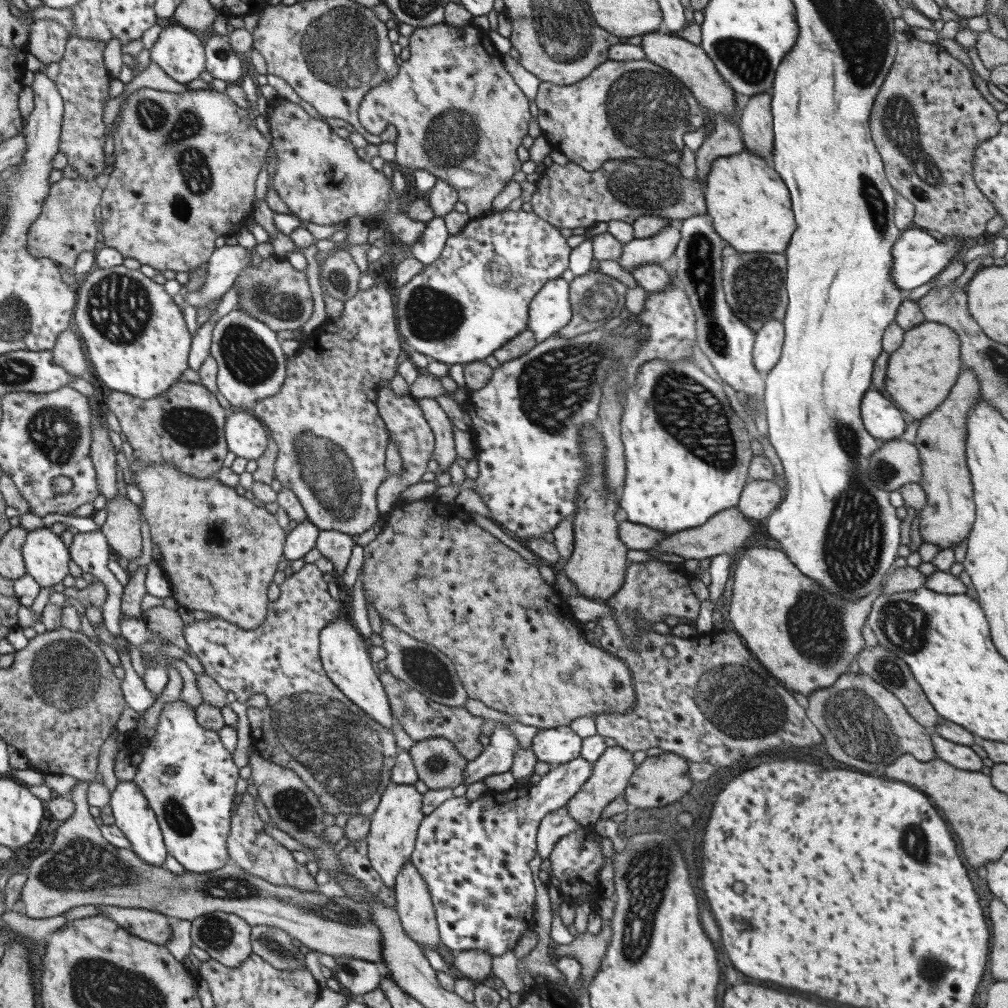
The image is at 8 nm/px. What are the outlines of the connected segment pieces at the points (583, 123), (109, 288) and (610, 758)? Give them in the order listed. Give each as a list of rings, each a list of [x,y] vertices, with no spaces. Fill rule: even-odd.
[[[644,58],[642,60],[618,62],[608,59],[602,64],[599,64],[584,80],[576,84],[568,86],[558,86],[550,82],[541,82],[536,95],[536,108],[538,108],[538,121],[540,121],[540,128],[542,129],[543,136],[550,142],[552,149],[561,152],[572,161],[578,164],[580,168],[584,168],[587,172],[594,172],[608,160],[628,158],[640,158],[640,160],[662,160],[666,164],[680,164],[682,157],[682,150],[685,146],[683,143],[683,136],[687,132],[696,132],[700,126],[706,124],[708,115],[702,107],[698,106],[698,101],[693,95],[693,92],[678,78],[676,78],[669,70],[662,68],[660,65],[650,62]]]
[[[123,264],[112,268],[94,268],[80,278],[80,282],[72,322],[82,334],[88,358],[94,364],[100,382],[113,391],[142,399],[156,398],[168,391],[188,368],[188,352],[193,336],[186,327],[183,310],[174,303],[163,284],[145,276],[140,269],[128,269]]]
[[[620,745],[616,747],[608,747],[602,753],[602,756],[594,763],[593,771],[590,778],[580,787],[580,790],[572,796],[566,803],[565,809],[568,814],[576,819],[576,822],[593,826],[600,818],[603,809],[605,809],[615,798],[620,796],[620,793],[625,792],[625,788],[629,784],[632,773],[636,770],[637,765],[632,759],[634,752],[628,752]]]

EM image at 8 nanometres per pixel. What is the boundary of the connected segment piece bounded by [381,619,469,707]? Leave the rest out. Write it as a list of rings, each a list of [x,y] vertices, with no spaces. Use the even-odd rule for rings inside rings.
[[[382,619],[383,647],[386,650],[387,669],[394,676],[403,680],[410,688],[427,696],[430,700],[446,706],[462,706],[468,702],[465,691],[452,660],[437,650],[434,646],[413,639],[409,634],[392,627]]]

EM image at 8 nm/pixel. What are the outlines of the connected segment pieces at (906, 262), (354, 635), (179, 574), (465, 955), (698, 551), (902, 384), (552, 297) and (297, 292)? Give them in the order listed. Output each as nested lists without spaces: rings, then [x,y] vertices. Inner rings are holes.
[[[912,226],[906,230],[902,230],[898,241],[892,247],[893,265],[891,268],[891,277],[893,283],[897,284],[903,291],[907,293],[922,284],[926,284],[929,280],[936,277],[944,271],[959,256],[958,253],[964,249],[966,244],[965,238],[960,236],[946,237],[946,242],[938,241],[931,237],[925,229]]]
[[[343,615],[332,624],[328,624],[319,636],[319,654],[328,678],[354,703],[359,706],[372,720],[388,730],[392,730],[396,722],[392,715],[390,703],[383,684],[376,674],[366,649],[365,638],[352,626],[349,616]]]
[[[135,457],[129,459],[129,465],[137,482],[136,486],[141,490],[145,498],[144,505],[140,506],[140,508],[144,514],[144,518],[146,518],[148,528],[150,528],[152,542],[153,544],[157,544],[160,549],[160,558],[156,560],[156,562],[158,562],[161,569],[165,572],[165,575],[169,578],[172,597],[177,601],[178,605],[186,607],[192,612],[197,610],[210,613],[210,615],[226,620],[226,622],[230,622],[230,624],[236,624],[236,626],[242,628],[242,630],[256,630],[256,628],[259,628],[260,624],[263,624],[267,618],[269,586],[273,582],[274,574],[276,574],[278,568],[278,562],[280,562],[282,556],[285,555],[284,543],[286,542],[287,534],[278,524],[276,515],[267,511],[262,504],[238,495],[236,489],[222,484],[214,475],[208,478],[196,478],[195,476],[180,472],[169,462],[153,462],[152,464],[147,464],[147,462],[143,462],[143,460]]]
[[[480,949],[455,953],[453,971],[468,979],[483,980],[492,973],[492,955]]]
[[[737,507],[727,508],[718,512],[709,518],[702,526],[684,529],[668,535],[658,546],[655,546],[656,551],[674,553],[682,556],[684,559],[694,558],[694,560],[704,560],[718,556],[718,554],[730,554],[734,556],[744,550],[746,540],[754,534],[754,526],[740,512]]]
[[[925,320],[906,330],[902,346],[890,356],[884,384],[894,402],[913,417],[915,422],[928,416],[948,398],[961,373],[961,342],[949,326]]]
[[[562,277],[546,282],[530,301],[528,329],[534,333],[537,344],[557,334],[571,318],[569,283]]]
[[[273,255],[268,259],[262,259],[260,267],[252,267],[249,264],[237,275],[234,285],[241,292],[240,304],[236,309],[245,310],[250,316],[264,321],[274,332],[300,329],[305,322],[310,320],[310,316],[314,312],[314,300],[312,299],[312,292],[308,285],[306,273],[294,269],[292,264],[284,257]]]

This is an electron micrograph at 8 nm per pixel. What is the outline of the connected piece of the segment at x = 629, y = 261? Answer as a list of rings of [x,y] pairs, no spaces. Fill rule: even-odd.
[[[670,222],[650,238],[633,239],[622,248],[619,264],[626,272],[643,264],[662,264],[668,260],[681,242],[679,222]]]

